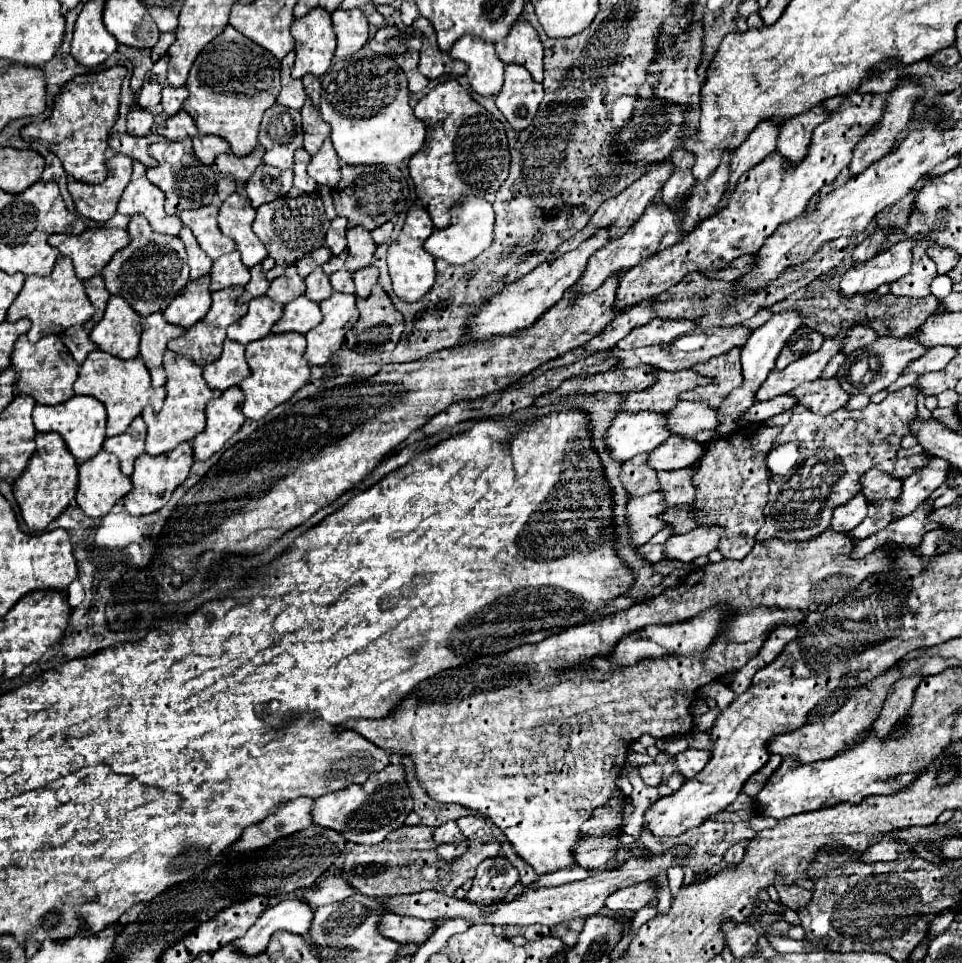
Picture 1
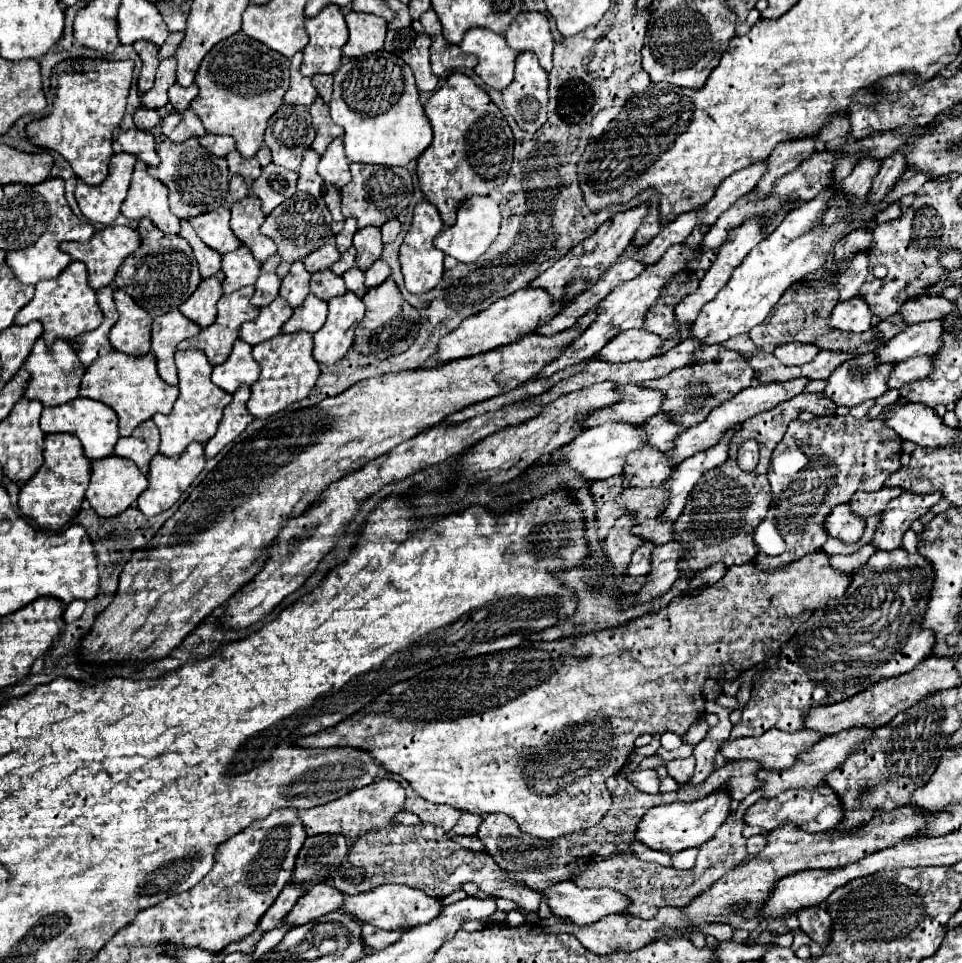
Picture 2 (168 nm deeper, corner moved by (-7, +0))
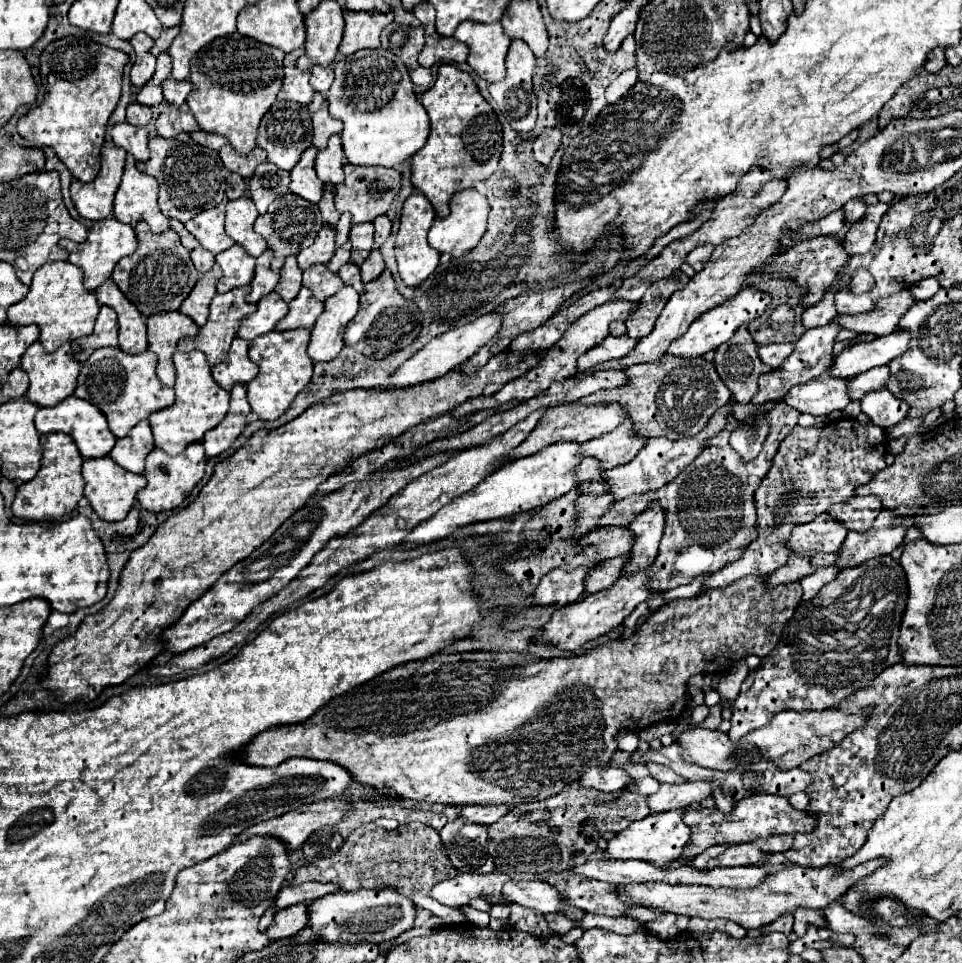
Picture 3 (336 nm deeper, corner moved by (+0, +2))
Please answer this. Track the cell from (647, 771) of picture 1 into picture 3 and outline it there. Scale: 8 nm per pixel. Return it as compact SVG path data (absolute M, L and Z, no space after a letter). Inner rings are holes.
M589 768L583 772L583 776L579 778L579 784L583 788L595 788L601 792L617 792L623 790L627 784L631 782L631 778L627 776L627 772L623 772L621 768Z

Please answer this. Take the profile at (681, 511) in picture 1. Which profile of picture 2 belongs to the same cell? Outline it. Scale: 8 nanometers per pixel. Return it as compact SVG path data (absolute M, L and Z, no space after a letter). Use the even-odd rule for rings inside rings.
M644 520L642 524L632 528L632 534L650 540L654 544L666 544L674 540L674 522L672 520Z

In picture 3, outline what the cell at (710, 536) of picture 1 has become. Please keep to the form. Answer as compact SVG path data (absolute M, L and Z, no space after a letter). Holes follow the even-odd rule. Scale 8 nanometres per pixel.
M647 570L641 572L641 576L621 576L611 588L595 592L591 596L585 596L581 602L557 610L549 618L549 622L543 626L543 638L541 638L541 642L557 646L557 648L567 650L567 652L575 652L585 642L595 640L595 638L607 634L609 630L617 628L633 612L635 606L639 606L641 602L647 600L647 596L651 592L645 588L645 580L649 580Z

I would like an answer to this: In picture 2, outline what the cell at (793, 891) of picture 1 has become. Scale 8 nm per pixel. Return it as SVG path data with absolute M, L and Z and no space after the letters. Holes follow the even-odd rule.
M806 906L802 910L796 912L798 920L800 920L800 928L820 946L824 946L824 942L828 942L828 934L830 934L830 914L818 906Z

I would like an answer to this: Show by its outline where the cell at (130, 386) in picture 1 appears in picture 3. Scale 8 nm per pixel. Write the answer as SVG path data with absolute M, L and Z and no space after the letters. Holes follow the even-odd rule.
M119 348L95 350L87 358L87 362L83 362L75 394L77 398L95 404L105 414L113 436L123 438L137 422L149 418L157 410L169 408L175 402L175 390L159 382L159 378L155 376L155 366L157 366L157 354L149 350L135 356L125 354Z

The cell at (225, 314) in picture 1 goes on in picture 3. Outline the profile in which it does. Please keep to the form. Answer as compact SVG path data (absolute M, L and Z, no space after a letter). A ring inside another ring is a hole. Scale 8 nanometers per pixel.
M243 286L243 288L237 288L237 290L231 290L227 294L217 294L211 302L211 314L209 314L209 320L207 324L199 330L199 334L195 338L183 338L179 344L177 344L177 350L183 350L183 352L191 352L191 350L201 350L205 352L207 360L211 366L215 364L221 364L221 360L225 360L227 352L229 352L229 346L231 346L231 340L237 336L237 330L239 330L239 324L245 316L253 314L255 312L255 304L249 304L245 298L249 294L249 286Z

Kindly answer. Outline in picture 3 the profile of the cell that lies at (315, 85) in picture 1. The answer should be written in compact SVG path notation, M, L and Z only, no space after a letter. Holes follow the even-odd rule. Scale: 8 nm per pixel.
M313 66L311 68L311 86L321 92L323 96L327 96L329 92L329 86L333 82L333 70L331 68L323 68L323 66Z

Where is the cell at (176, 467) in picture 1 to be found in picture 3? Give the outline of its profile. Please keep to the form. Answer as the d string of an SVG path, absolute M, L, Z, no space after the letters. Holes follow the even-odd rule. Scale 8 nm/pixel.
M201 442L189 444L189 448L179 456L169 456L163 450L153 448L153 452L147 456L147 464L145 464L147 486L141 492L137 492L137 502L149 512L175 510L177 506L183 504L183 500L191 494L191 490L203 478L205 464L207 464L207 456L205 456L205 448Z

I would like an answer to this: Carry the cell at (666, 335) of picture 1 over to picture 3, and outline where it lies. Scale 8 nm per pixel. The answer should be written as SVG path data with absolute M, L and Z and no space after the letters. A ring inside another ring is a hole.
M607 336L601 344L597 344L595 348L591 348L589 352L585 352L579 360L577 360L577 370L589 370L605 360L619 360L621 356L625 356L627 352L633 350L633 344L637 344L637 340L629 338L629 336Z

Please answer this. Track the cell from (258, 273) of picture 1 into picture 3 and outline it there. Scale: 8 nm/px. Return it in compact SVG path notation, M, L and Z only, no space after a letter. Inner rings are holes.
M265 250L259 258L257 258L257 266L255 266L255 278L251 282L251 294L247 296L249 302L259 302L265 294L273 292L277 282L279 282L279 274L275 274L269 264L271 264L271 258L273 258L273 252L271 250Z

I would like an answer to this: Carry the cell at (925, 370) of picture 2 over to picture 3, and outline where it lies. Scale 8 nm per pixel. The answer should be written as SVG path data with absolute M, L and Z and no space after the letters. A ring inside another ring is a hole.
M887 366L863 372L863 374L849 380L849 398L851 400L861 400L865 392L885 386L885 380L889 380L889 368Z

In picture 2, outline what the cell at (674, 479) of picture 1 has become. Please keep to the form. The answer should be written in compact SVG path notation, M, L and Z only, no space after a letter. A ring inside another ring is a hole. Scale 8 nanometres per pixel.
M664 484L656 488L626 488L620 494L618 504L626 506L628 512L634 510L638 514L636 522L642 522L644 518L658 518L664 512L664 506L670 498L670 492Z

